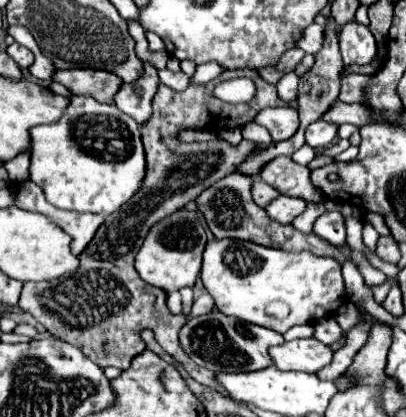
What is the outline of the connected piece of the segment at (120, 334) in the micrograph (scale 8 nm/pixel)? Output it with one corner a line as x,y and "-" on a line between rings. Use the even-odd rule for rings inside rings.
238,69
234,73
224,71
210,83
192,83
184,91
174,91
166,85
158,87
158,93
152,99
152,117
142,125
142,141
146,151
146,175
140,191
122,205
118,213
112,213
98,227
94,239
80,253
80,267
74,273
62,275
58,279
40,281
40,283
24,283
20,309
30,313
38,323
44,325
56,339
68,341
78,347
100,367
118,367
126,370
132,357
144,351
144,341
140,333
150,329
156,333
156,341
160,347
180,361
188,374
197,382
216,389
212,383
212,371
194,363
182,349
178,331
182,323
186,323
184,315
172,315
166,307
166,293
144,283
134,269
134,251
140,249
148,227
156,223
162,215
168,215
186,203
194,201
204,189
208,189
218,179
226,177
236,163
240,163
240,155
256,147
250,141
242,141
240,147
232,147
226,141
210,141
210,143
182,143
178,139
180,131
186,129
204,129
210,123
216,125
238,125
238,119
254,119
258,109
264,105
258,99
252,99
244,105
228,105
214,97
214,87
226,79
248,77
256,85
254,97
276,97
276,87
260,79
254,69
-
236,121
236,123
232,123
-
104,323
104,327
100,327

